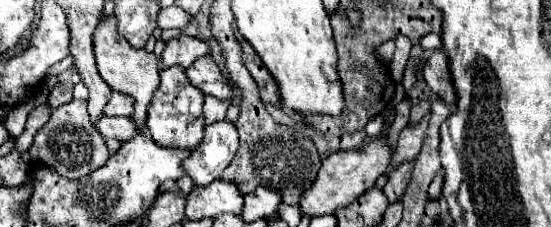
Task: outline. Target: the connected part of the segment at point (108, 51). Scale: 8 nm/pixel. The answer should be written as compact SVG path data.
M115 16L103 20L97 26L93 44L95 44L95 58L97 58L97 68L99 68L101 78L111 86L111 90L117 90L121 94L135 98L135 112L131 120L135 122L139 132L143 132L149 102L153 98L153 92L159 88L159 58L153 52L147 52L145 48L133 48L131 44L127 44L127 40L123 40L117 34Z

